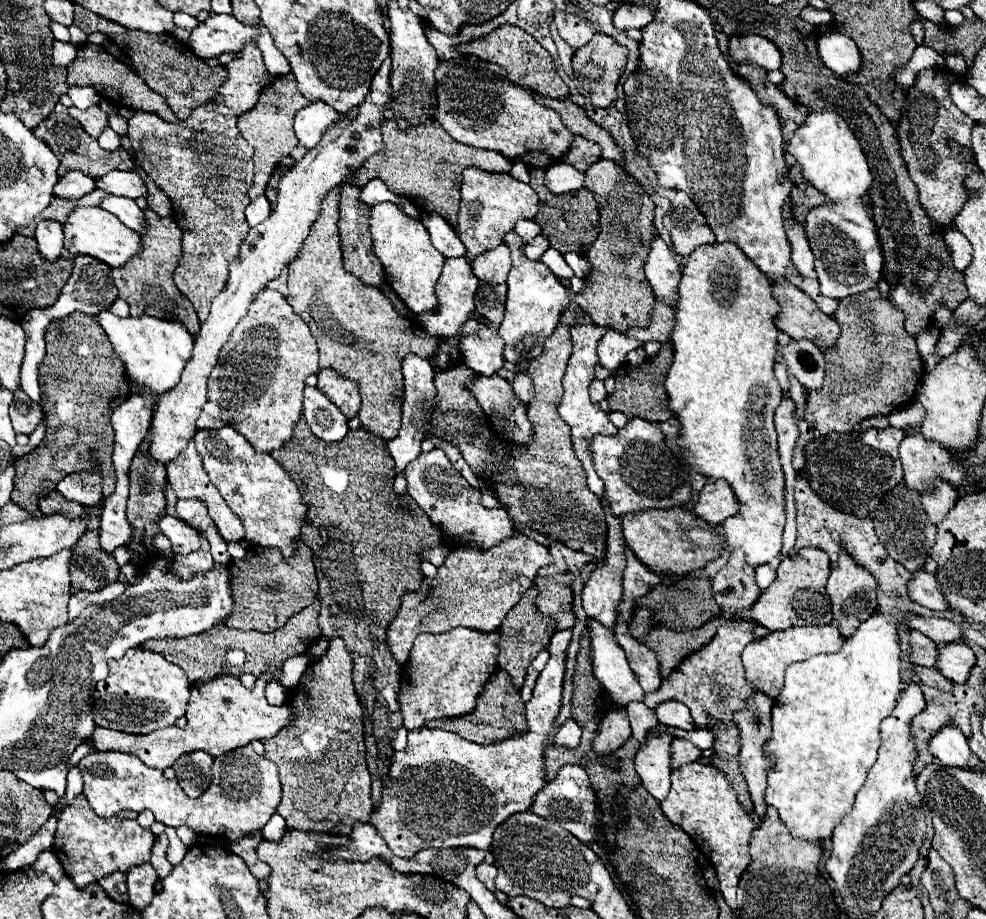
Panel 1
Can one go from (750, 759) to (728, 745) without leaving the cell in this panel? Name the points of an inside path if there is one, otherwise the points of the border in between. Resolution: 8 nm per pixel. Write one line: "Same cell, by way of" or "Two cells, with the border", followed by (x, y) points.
Two cells, with the border (736, 726), (740, 732), (741, 739), (739, 752), (740, 769), (749, 787), (751, 800), (753, 801), (753, 814)

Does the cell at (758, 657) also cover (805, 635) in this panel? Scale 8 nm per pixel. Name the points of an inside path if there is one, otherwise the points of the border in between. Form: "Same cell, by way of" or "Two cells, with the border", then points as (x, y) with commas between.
Same cell, by way of (782, 655)

